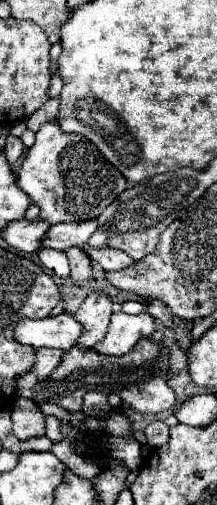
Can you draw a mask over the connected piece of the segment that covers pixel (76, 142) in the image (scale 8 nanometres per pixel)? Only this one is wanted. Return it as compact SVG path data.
M48 122L36 132L36 142L22 160L18 184L40 208L40 220L48 224L94 220L126 190L126 178L100 154L100 150L78 134L64 134L58 122Z

